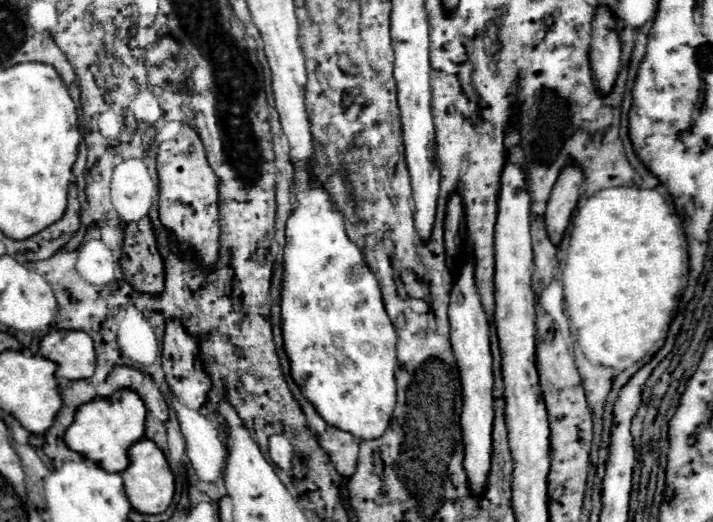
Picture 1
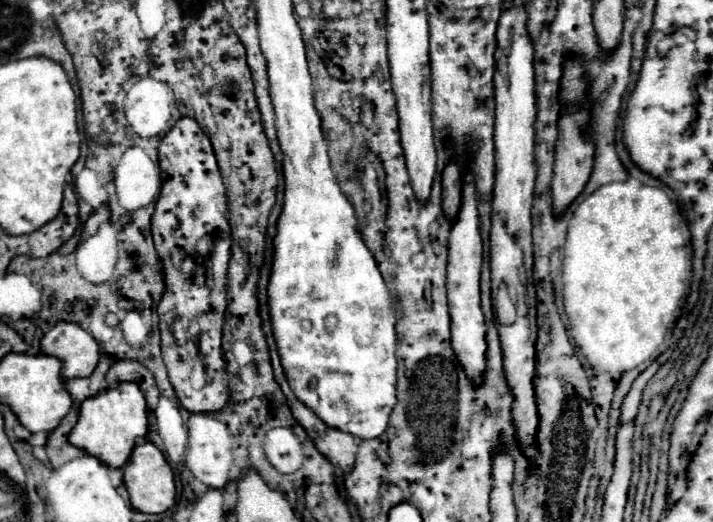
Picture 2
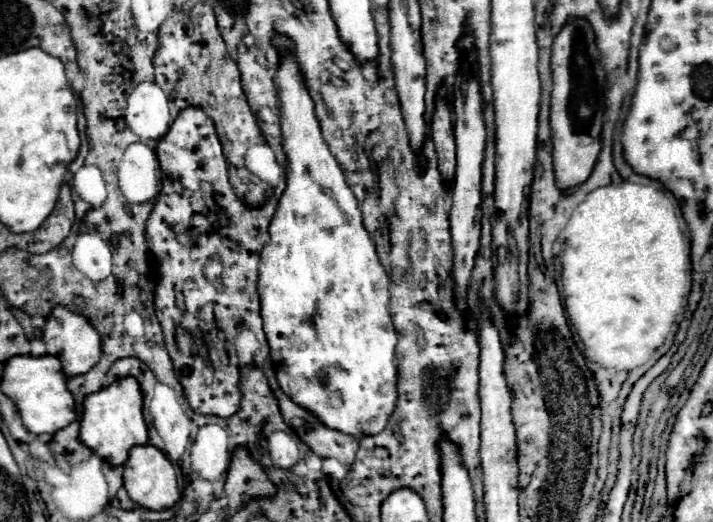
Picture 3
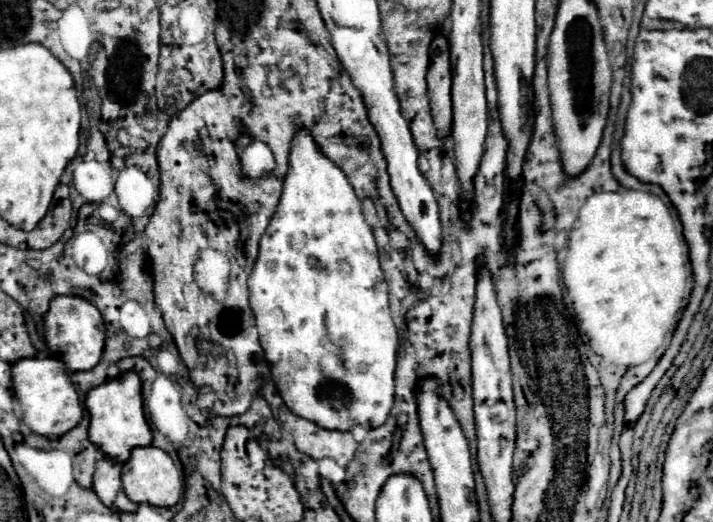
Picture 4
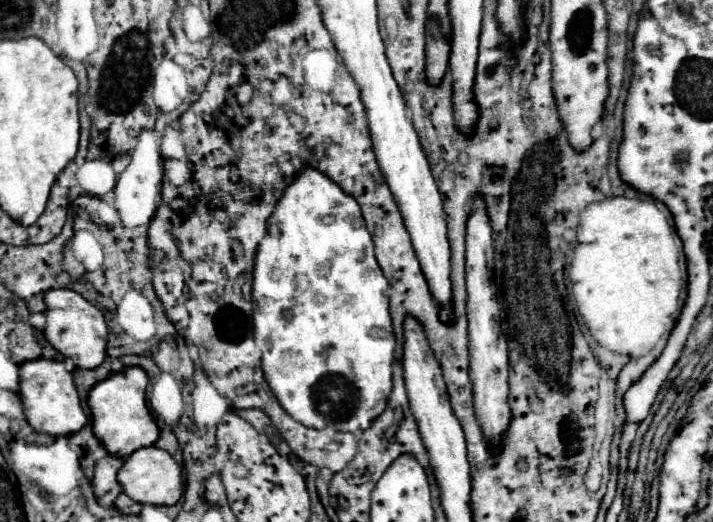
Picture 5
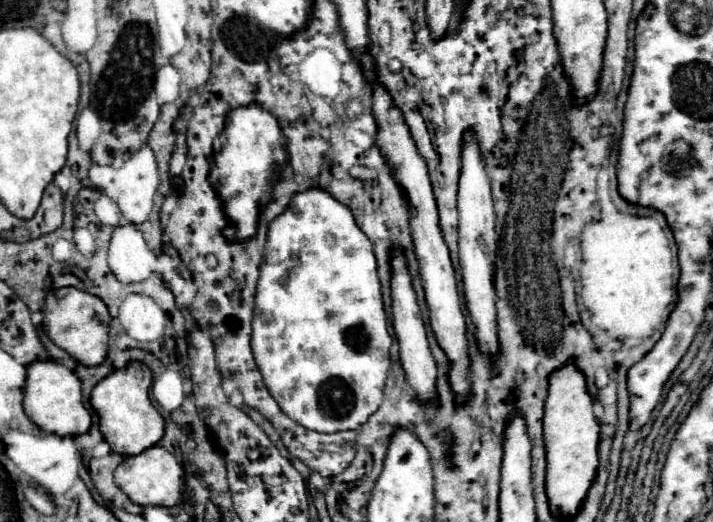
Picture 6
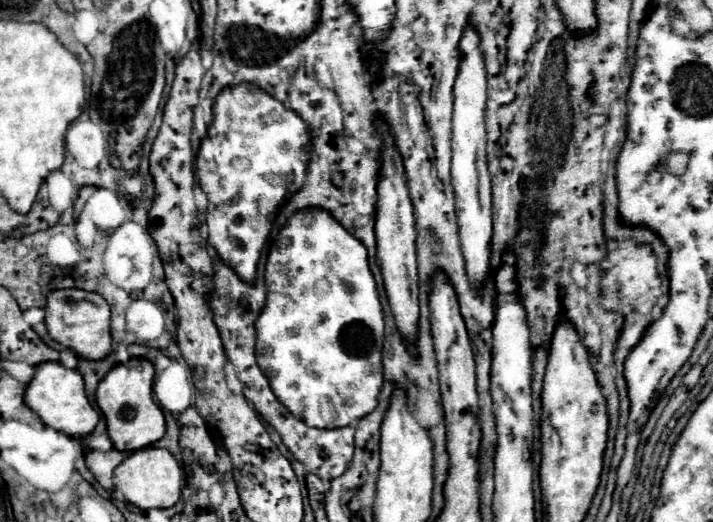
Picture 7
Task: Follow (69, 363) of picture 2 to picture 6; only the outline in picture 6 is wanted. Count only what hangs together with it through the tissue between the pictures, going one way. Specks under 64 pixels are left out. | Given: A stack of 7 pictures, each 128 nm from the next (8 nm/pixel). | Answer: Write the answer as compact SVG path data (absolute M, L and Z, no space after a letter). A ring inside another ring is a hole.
M60 288L54 290L50 296L54 296L56 300L54 306L48 300L44 308L44 316L46 316L44 326L50 340L56 346L64 348L72 358L76 358L84 366L102 364L108 352L108 322L110 322L106 304L98 296L92 296L78 288Z

